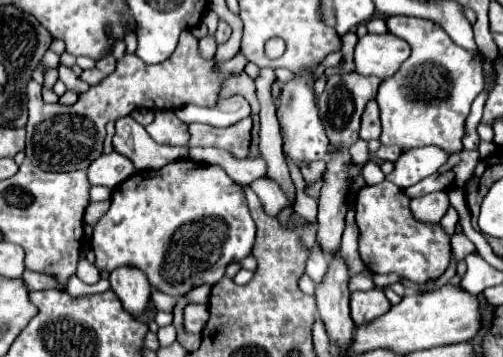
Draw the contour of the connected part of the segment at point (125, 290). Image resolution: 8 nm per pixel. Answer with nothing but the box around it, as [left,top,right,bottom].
[110,265,152,315]

